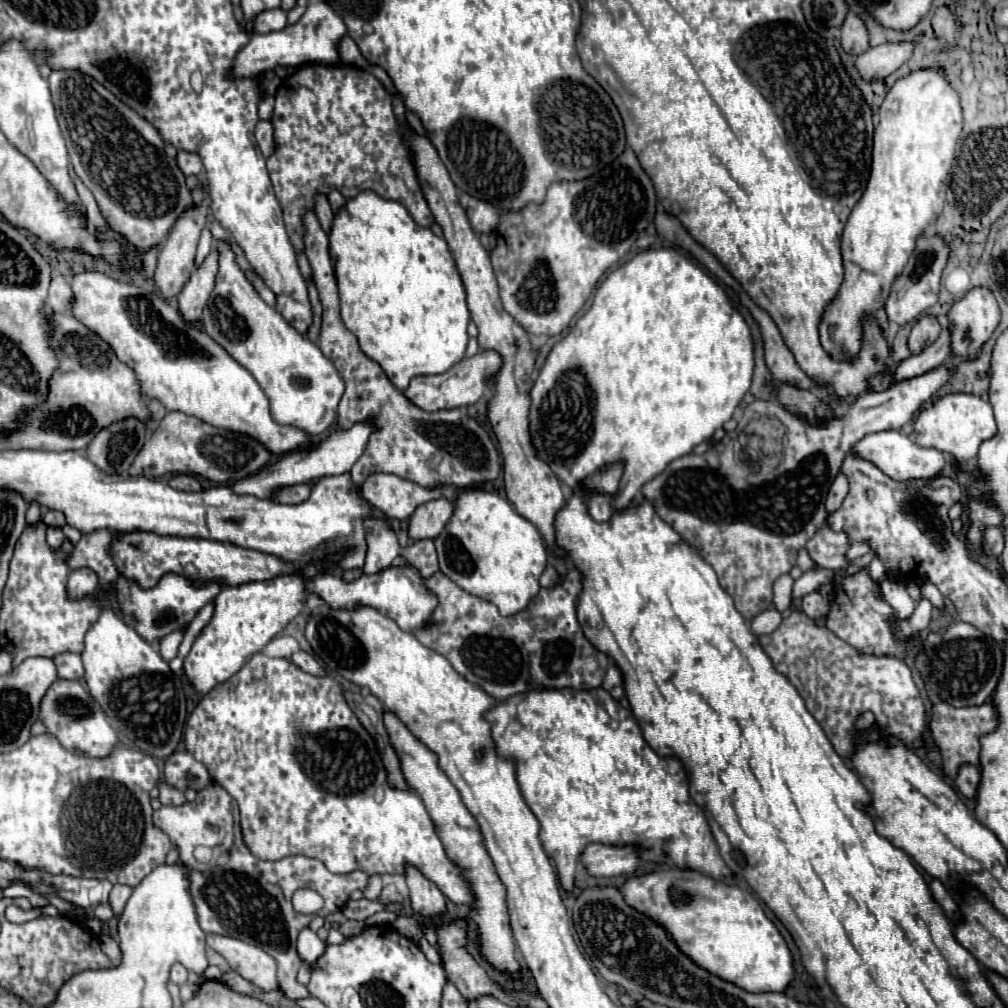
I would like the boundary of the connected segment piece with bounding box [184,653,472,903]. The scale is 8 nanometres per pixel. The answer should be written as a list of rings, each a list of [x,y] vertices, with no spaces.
[[[256,653],[244,663],[244,667],[236,675],[232,675],[230,679],[226,679],[224,683],[220,683],[208,695],[202,697],[202,701],[198,703],[198,707],[194,709],[194,713],[190,715],[190,719],[186,723],[184,743],[186,743],[186,749],[208,769],[210,777],[216,783],[220,783],[236,799],[238,809],[240,809],[240,825],[242,825],[244,843],[250,849],[250,853],[256,855],[258,859],[278,861],[278,859],[290,857],[290,855],[304,855],[304,857],[322,861],[326,865],[326,869],[332,873],[364,871],[366,875],[386,875],[386,873],[388,875],[404,875],[406,865],[412,865],[428,881],[432,881],[452,903],[470,903],[472,901],[470,887],[462,879],[462,873],[458,871],[458,867],[446,857],[446,851],[434,831],[434,823],[430,823],[430,815],[426,813],[422,799],[410,789],[396,789],[388,783],[388,771],[382,763],[382,755],[378,751],[376,739],[362,727],[356,713],[346,703],[342,685],[336,679],[332,679],[328,675],[314,677],[310,673],[304,673],[300,667],[292,665],[288,659],[272,659],[272,657],[266,657],[264,653]]]

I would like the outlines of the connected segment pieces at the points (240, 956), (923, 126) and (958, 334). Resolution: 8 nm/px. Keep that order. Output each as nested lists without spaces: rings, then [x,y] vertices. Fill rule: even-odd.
[[[214,933],[206,937],[206,943],[220,953],[236,973],[260,989],[264,989],[264,979],[268,979],[268,975],[276,975],[276,961],[256,945]]]
[[[922,67],[922,69],[916,69],[904,77],[900,77],[892,87],[890,91],[886,93],[884,97],[884,103],[880,105],[880,121],[876,125],[876,131],[874,131],[874,149],[872,149],[872,171],[870,171],[870,179],[868,179],[868,187],[862,195],[862,199],[856,203],[856,207],[852,209],[848,221],[846,221],[846,229],[844,229],[844,235],[842,235],[842,257],[844,257],[844,267],[846,267],[846,277],[844,277],[844,285],[838,293],[838,297],[828,305],[828,309],[824,311],[824,317],[822,317],[822,323],[820,323],[820,339],[822,339],[822,345],[826,347],[826,351],[832,355],[832,357],[852,357],[858,355],[860,351],[860,345],[862,345],[862,315],[866,313],[874,313],[888,297],[888,291],[892,287],[892,281],[894,281],[894,275],[898,275],[898,271],[902,271],[902,267],[906,265],[906,259],[910,257],[910,251],[914,251],[914,239],[918,239],[918,235],[926,233],[934,221],[934,217],[938,217],[942,213],[942,205],[944,205],[944,197],[946,197],[946,181],[948,181],[948,173],[950,173],[950,167],[952,167],[952,161],[956,157],[956,143],[958,143],[958,137],[962,133],[962,107],[960,107],[960,95],[958,91],[950,85],[946,73],[942,67]]]
[[[974,287],[962,299],[958,299],[948,313],[948,327],[952,333],[952,357],[972,359],[978,355],[980,347],[990,339],[1000,321],[998,303],[988,287]]]

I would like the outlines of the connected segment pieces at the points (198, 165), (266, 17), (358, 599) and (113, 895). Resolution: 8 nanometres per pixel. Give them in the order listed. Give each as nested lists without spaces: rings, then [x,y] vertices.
[[[178,151],[178,167],[182,169],[184,175],[200,175],[204,171],[202,161],[198,155],[194,153],[186,153],[186,151]]]
[[[282,9],[262,11],[254,17],[254,33],[272,33],[286,27],[286,13]]]
[[[388,567],[376,575],[362,575],[358,581],[346,583],[338,575],[318,575],[308,581],[308,589],[318,593],[334,609],[354,609],[358,605],[374,607],[382,615],[394,619],[404,631],[414,631],[426,623],[436,607],[434,595],[422,587],[422,577],[412,567]]]
[[[114,885],[112,887],[108,903],[110,903],[110,907],[112,907],[112,911],[114,911],[116,917],[124,911],[124,905],[130,899],[130,895],[132,895],[132,889],[128,885]]]

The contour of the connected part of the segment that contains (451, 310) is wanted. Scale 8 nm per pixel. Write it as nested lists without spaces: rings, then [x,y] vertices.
[[[374,191],[356,195],[334,217],[330,257],[336,269],[344,325],[356,335],[362,351],[380,363],[396,387],[406,389],[416,375],[444,373],[464,357],[468,347],[470,311],[466,307],[466,289],[454,257],[448,243],[430,229],[418,227],[402,203],[382,199]]]

